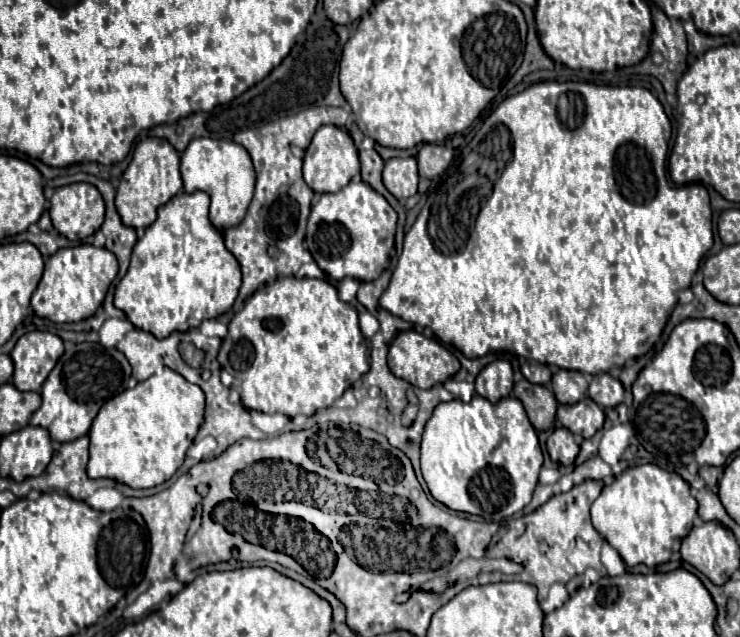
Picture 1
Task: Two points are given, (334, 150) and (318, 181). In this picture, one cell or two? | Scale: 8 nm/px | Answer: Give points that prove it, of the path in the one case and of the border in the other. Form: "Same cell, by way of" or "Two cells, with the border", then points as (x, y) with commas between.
Same cell, by way of (329, 181)

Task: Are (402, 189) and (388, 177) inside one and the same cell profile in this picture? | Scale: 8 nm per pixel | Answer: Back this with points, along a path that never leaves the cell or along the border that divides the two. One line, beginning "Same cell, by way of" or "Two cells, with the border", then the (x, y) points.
Same cell, by way of (392, 187)

